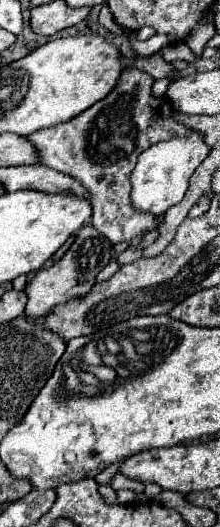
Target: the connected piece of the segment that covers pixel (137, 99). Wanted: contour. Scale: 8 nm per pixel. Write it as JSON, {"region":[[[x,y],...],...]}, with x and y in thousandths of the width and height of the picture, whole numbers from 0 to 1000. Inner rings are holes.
{"region":[[[573,129],[573,133],[555,133],[545,152],[500,171],[500,178],[482,186],[464,186],[455,194],[436,194],[427,201],[409,201],[391,213],[373,213],[364,220],[345,220],[291,235],[264,235],[236,243],[191,243],[127,258],[136,269],[164,273],[164,281],[182,288],[182,307],[200,315],[345,338],[409,364],[409,380],[418,380],[418,395],[427,395],[418,429],[436,436],[455,436],[509,463],[545,463],[545,459],[609,463],[609,455],[645,452],[655,440],[709,436],[727,429],[709,410],[645,406],[600,395],[591,330],[618,315],[618,300],[709,269],[773,266],[773,262],[845,262],[873,250],[855,239],[791,228],[791,220],[782,220],[791,205],[764,186],[736,186],[736,182],[709,186],[691,178],[691,159],[700,159],[700,148],[673,144],[664,137],[636,137],[618,129]]]}

